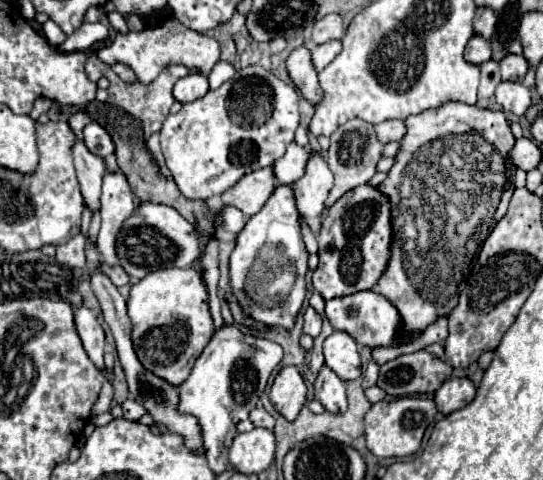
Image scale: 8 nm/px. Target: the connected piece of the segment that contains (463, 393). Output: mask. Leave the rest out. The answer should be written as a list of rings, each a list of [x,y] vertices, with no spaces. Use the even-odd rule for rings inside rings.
[[[450,377],[440,385],[440,389],[434,395],[434,401],[436,401],[438,411],[448,415],[452,411],[466,407],[474,399],[474,395],[476,395],[476,387],[468,377],[464,379]]]

